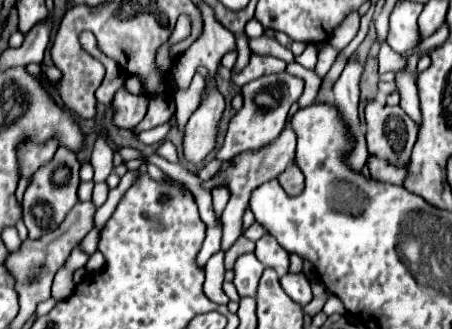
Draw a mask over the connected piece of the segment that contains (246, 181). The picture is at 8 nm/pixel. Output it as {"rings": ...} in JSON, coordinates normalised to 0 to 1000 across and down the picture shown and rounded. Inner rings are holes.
{"rings":[[[633,389],[593,444],[584,444],[575,456],[535,462],[518,486],[500,492],[487,511],[487,523],[465,553],[451,553],[456,578],[469,578],[469,571],[478,571],[487,559],[500,559],[500,571],[509,578],[509,608],[504,608],[500,638],[491,650],[491,766],[500,766],[527,729],[527,717],[535,711],[535,657],[540,657],[540,644],[549,632],[549,608],[558,596],[558,571],[571,571],[575,559],[584,559],[584,553],[611,541],[619,523],[628,523],[628,511],[650,492],[650,468],[655,468],[655,407],[646,401],[646,389]]]}

